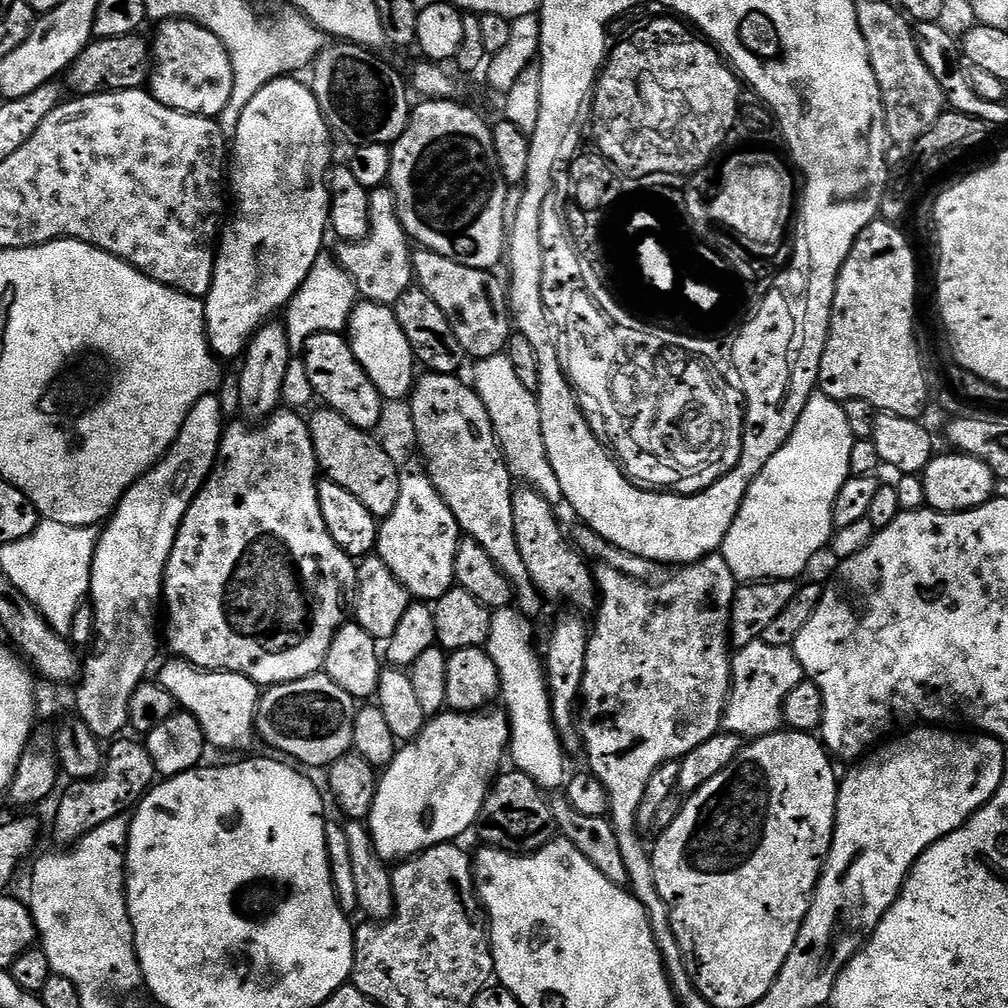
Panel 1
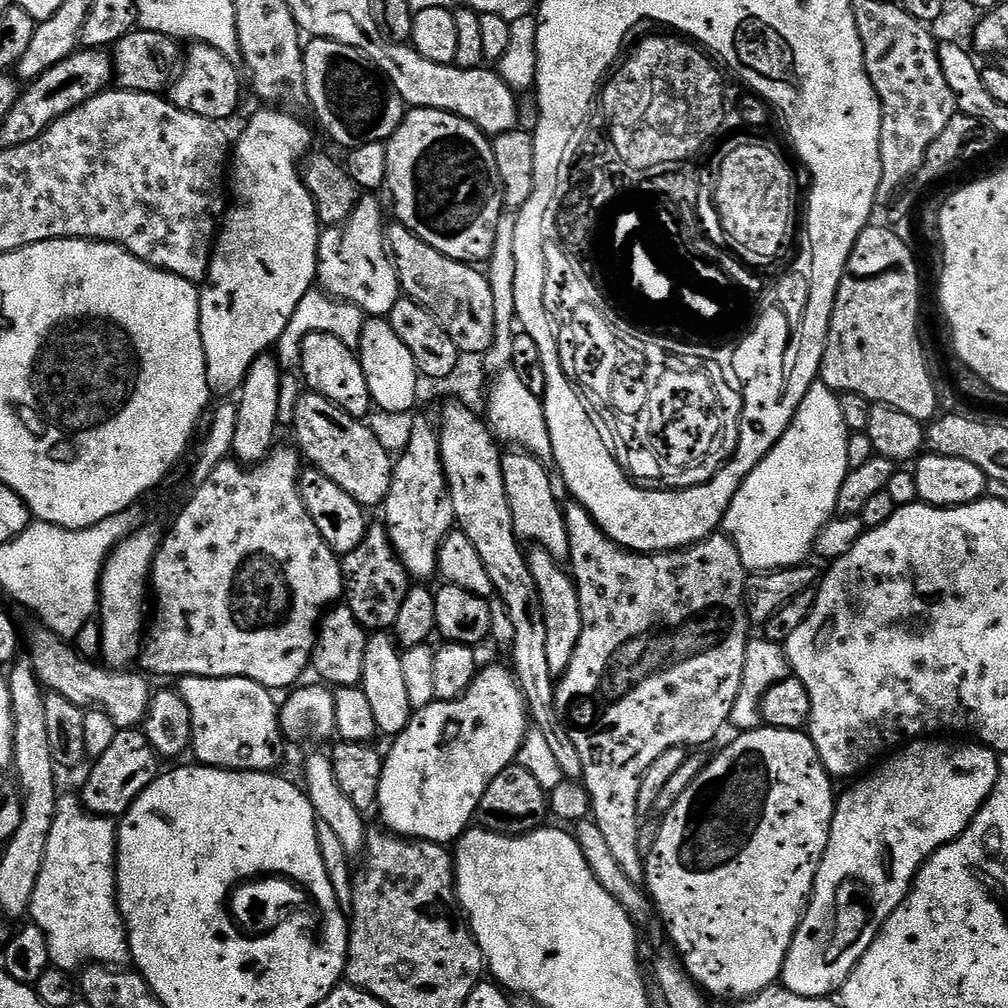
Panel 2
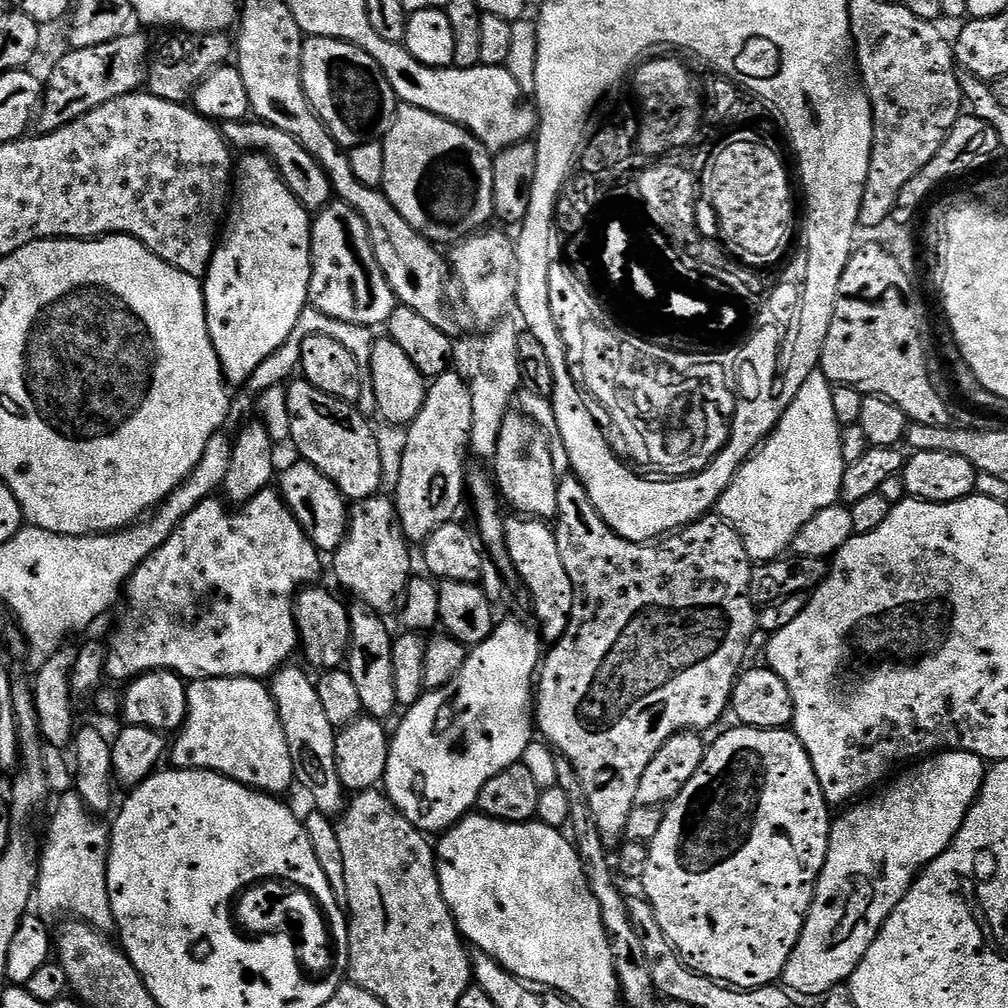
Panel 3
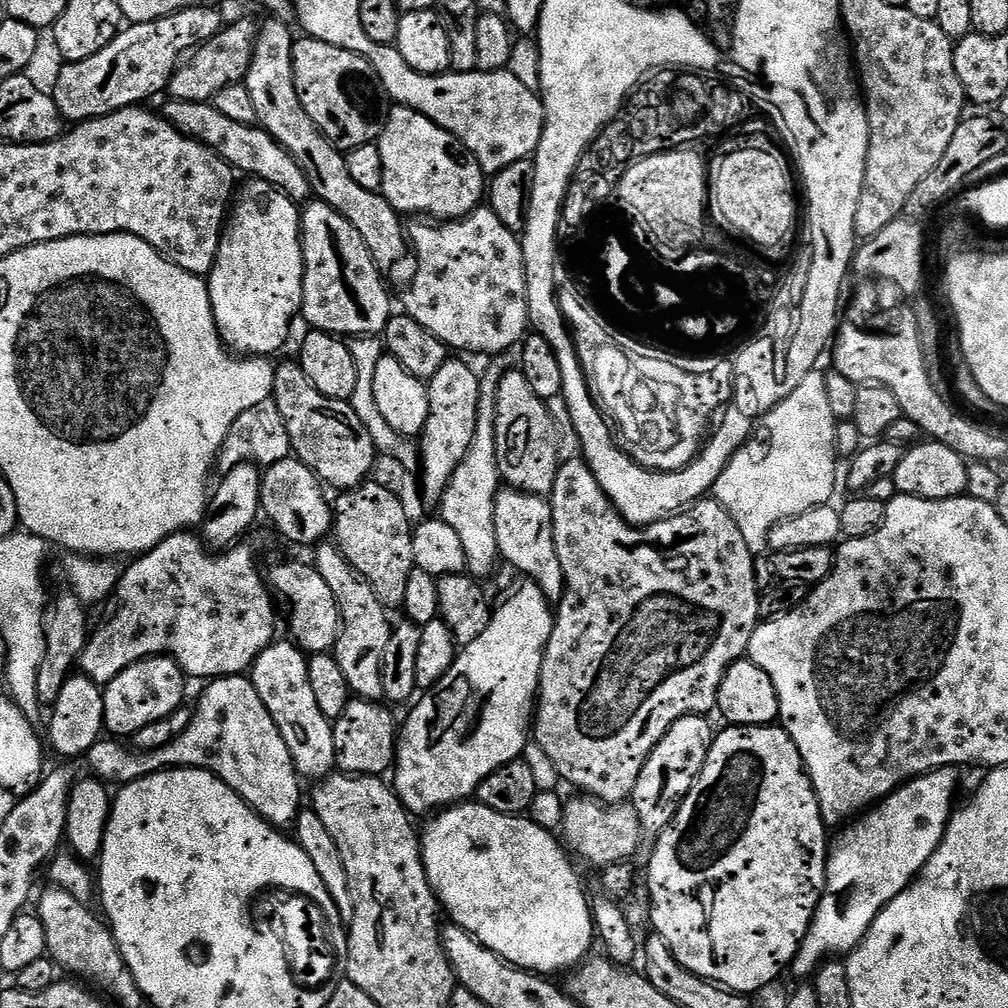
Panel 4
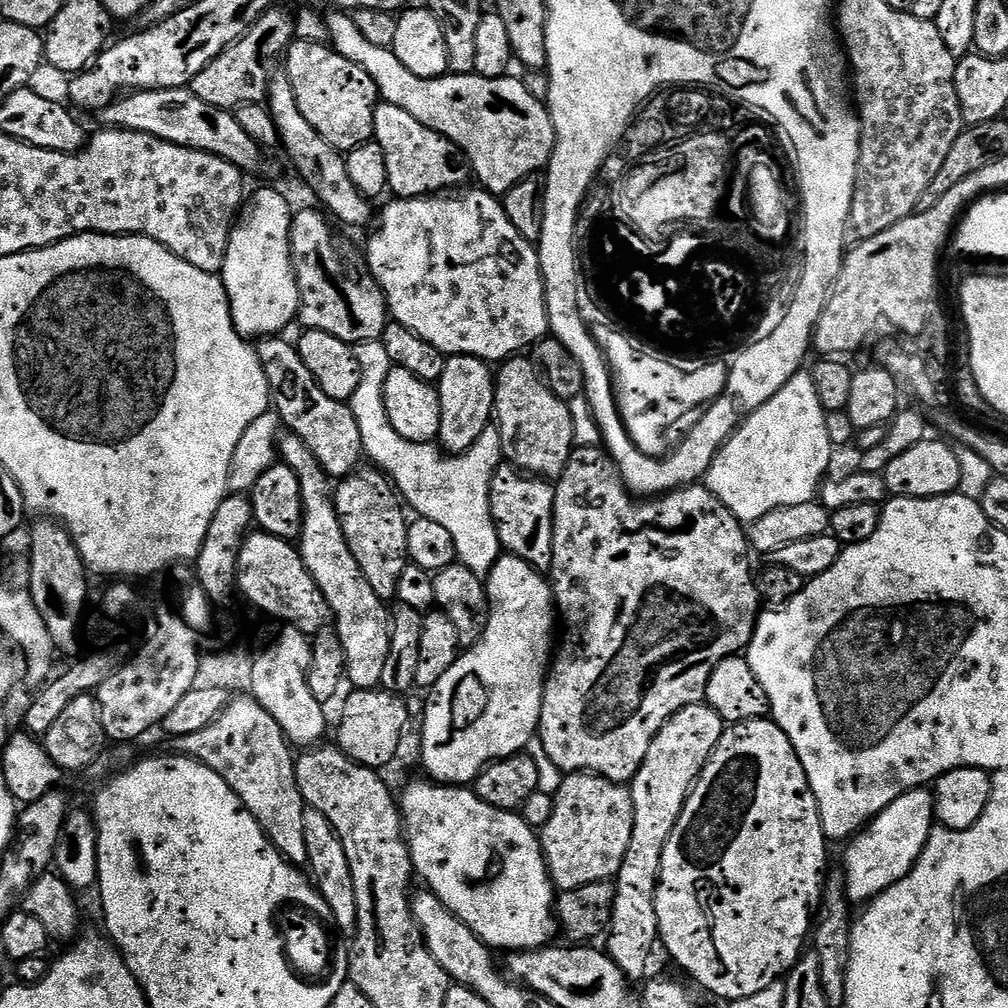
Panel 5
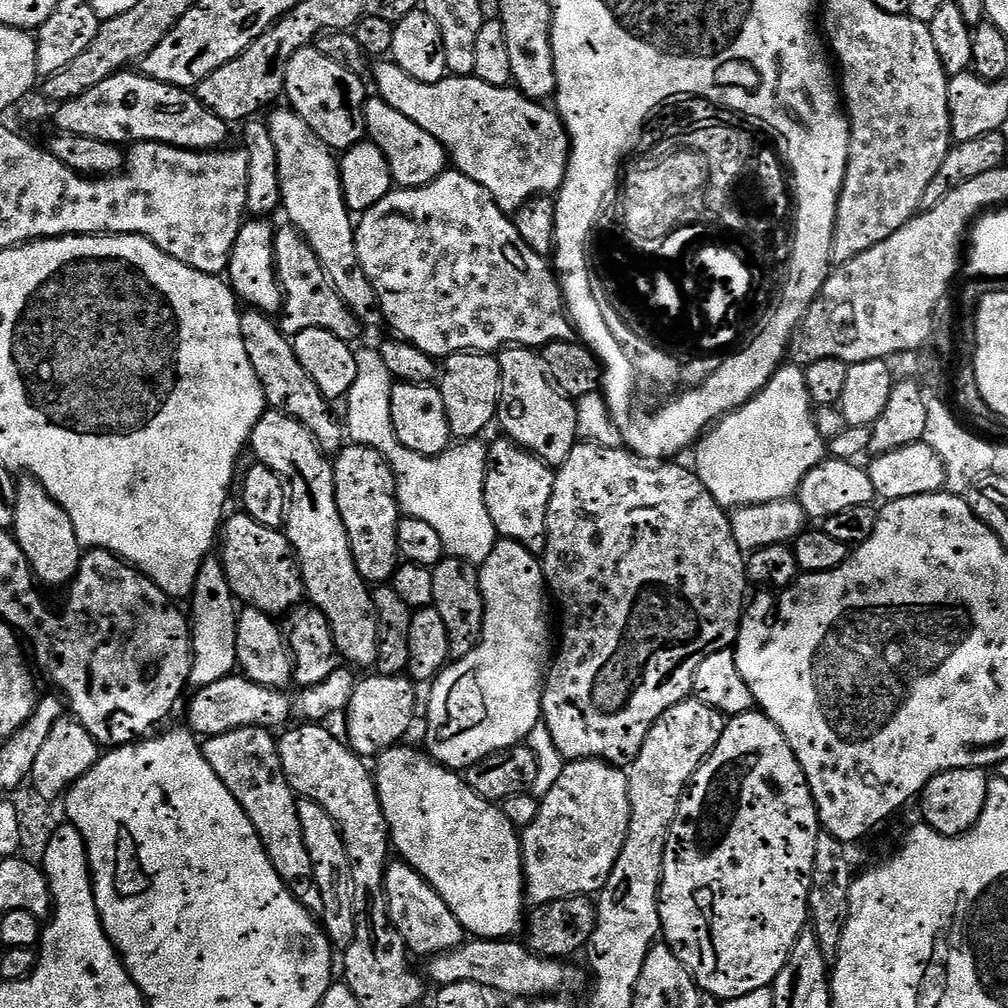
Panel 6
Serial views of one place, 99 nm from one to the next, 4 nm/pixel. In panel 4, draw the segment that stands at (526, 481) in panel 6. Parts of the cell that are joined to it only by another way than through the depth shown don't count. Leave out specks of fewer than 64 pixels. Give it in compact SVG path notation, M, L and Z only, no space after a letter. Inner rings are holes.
M501 487L494 502L494 534L503 563L505 560L524 578L538 585L548 601L559 602L564 597L564 575L558 566L558 550L554 546L552 505L545 497Z

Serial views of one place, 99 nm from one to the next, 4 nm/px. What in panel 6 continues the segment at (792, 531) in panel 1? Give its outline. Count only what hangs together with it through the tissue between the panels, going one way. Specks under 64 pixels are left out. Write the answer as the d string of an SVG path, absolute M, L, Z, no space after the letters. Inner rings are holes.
M791 367L779 368L760 393L745 402L742 407L733 408L727 416L721 416L711 431L703 437L702 442L695 445L696 477L726 510L749 508L755 504L795 497L800 491L800 483L806 478L806 474L810 474L814 466L818 466L826 459L826 441L821 438L816 429L814 405L806 390L804 368Z

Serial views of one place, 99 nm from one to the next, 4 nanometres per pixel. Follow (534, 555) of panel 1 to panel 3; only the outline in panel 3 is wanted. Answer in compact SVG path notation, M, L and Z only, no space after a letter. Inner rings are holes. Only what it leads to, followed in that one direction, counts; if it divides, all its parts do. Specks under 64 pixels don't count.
M519 410L509 411L502 422L494 457L495 464L494 483L507 507L509 504L513 508L513 513L555 521L560 482L554 474L554 462L550 459L549 435Z

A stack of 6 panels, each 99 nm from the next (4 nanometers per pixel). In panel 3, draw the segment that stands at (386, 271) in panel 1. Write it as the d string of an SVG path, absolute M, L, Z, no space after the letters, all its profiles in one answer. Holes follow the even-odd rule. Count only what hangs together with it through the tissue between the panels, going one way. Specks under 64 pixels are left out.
M333 202L315 213L312 220L312 277L308 287L308 302L322 314L330 318L338 318L338 322L350 322L358 326L366 326L373 330L387 325L390 314L398 307L396 296L390 290L390 282L386 282L386 274L382 274L382 266L378 266L378 258L374 258L374 246L370 242L370 230L366 230L366 222L350 205Z

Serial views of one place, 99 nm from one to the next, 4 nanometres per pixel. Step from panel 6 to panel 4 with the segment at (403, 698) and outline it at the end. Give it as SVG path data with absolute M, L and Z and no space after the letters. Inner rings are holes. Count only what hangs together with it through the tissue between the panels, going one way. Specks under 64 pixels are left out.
M349 699L346 710L342 710L342 714L334 721L332 726L332 733L334 734L334 758L336 759L336 768L341 773L350 776L383 777L385 774L393 771L396 763L396 746L398 743L398 720L396 724L391 711L393 712L391 707L374 700Z

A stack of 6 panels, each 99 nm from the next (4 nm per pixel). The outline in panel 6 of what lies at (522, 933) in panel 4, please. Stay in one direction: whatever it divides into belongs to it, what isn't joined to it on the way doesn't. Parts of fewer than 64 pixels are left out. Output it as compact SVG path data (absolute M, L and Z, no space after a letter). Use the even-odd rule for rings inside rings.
M397 746L386 750L375 761L374 779L376 789L380 795L380 805L386 814L386 822L388 823L388 834L390 844L393 849L400 851L399 859L403 863L411 864L415 872L421 872L424 879L430 882L430 886L434 886L434 890L438 890L438 894L446 902L446 906L450 906L450 910L454 914L454 918L458 918L458 922L464 928L465 933L471 934L473 937L481 940L503 940L512 938L517 935L516 931L521 931L522 925L526 920L526 908L524 912L524 904L526 905L526 889L524 886L524 849L522 847L521 833L510 822L510 818L506 818L503 807L497 806L493 801L483 800L482 797L469 786L467 779L459 771L446 768L442 764L437 764L427 751L416 748L404 748L405 746Z

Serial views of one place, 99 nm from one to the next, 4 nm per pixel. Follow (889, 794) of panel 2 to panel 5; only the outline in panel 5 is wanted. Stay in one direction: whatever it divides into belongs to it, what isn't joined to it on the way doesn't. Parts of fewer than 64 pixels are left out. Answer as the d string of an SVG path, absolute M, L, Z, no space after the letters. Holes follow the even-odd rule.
M927 787L915 788L909 792L904 792L898 798L894 798L894 802L890 802L890 806L886 806L886 810L882 810L876 815L871 824L851 837L846 844L848 849L844 852L844 865L842 865L844 887L848 890L849 901L867 902L872 900L904 878L916 865L926 842L930 838L935 819L933 793Z

